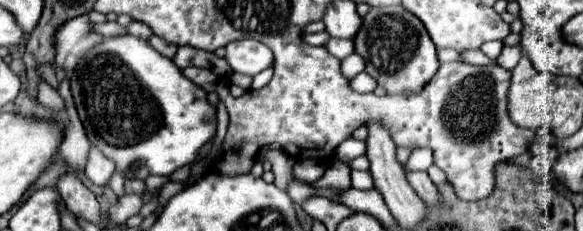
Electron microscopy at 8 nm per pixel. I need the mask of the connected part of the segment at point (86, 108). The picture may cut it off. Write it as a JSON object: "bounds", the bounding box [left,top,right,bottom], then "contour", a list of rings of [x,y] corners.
{"bounds":[70,34,216,180],"contour":[[[132,34],[110,38],[94,46],[74,68],[70,82],[74,104],[90,144],[112,158],[124,178],[146,180],[146,172],[152,176],[170,176],[174,170],[192,164],[200,148],[216,134],[216,108],[208,102],[206,92],[184,78],[170,58],[156,54],[146,40]]]}

